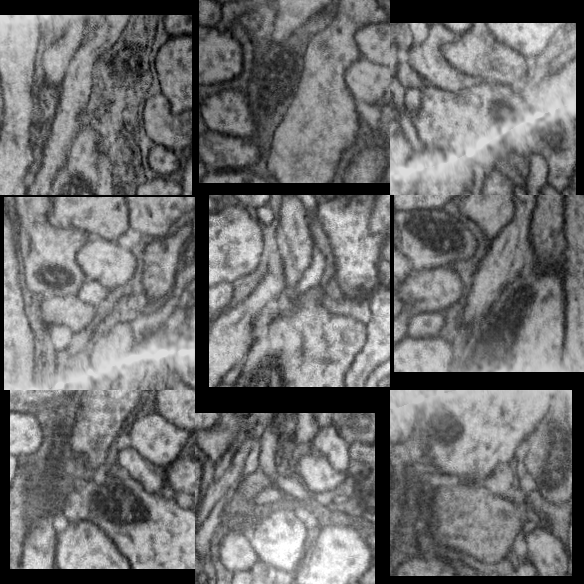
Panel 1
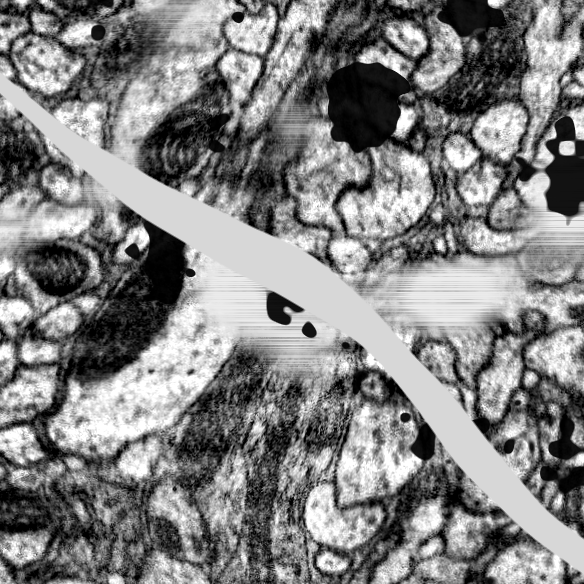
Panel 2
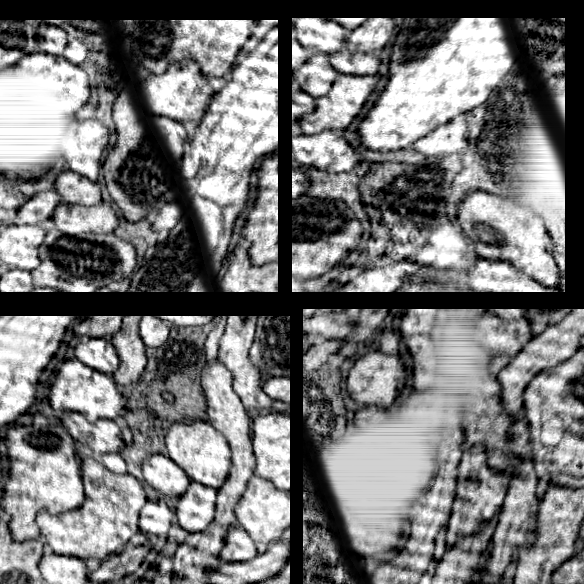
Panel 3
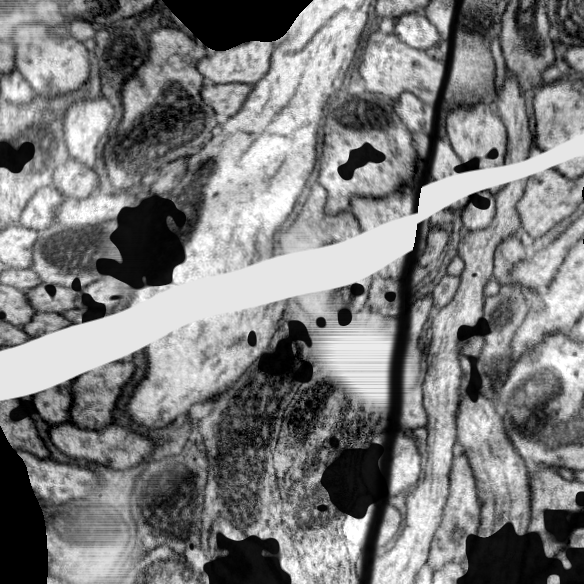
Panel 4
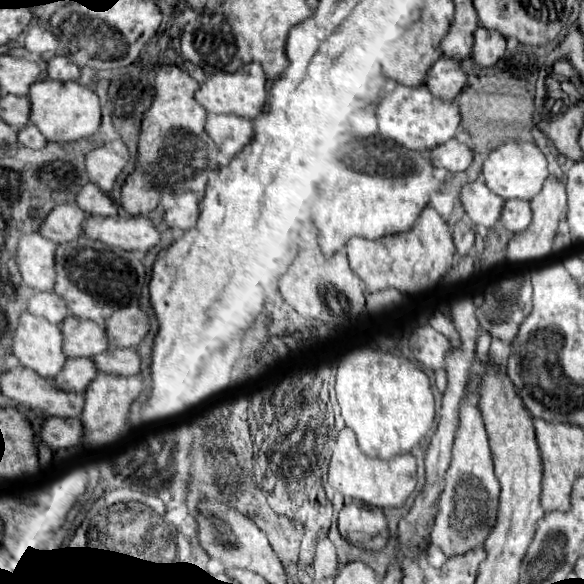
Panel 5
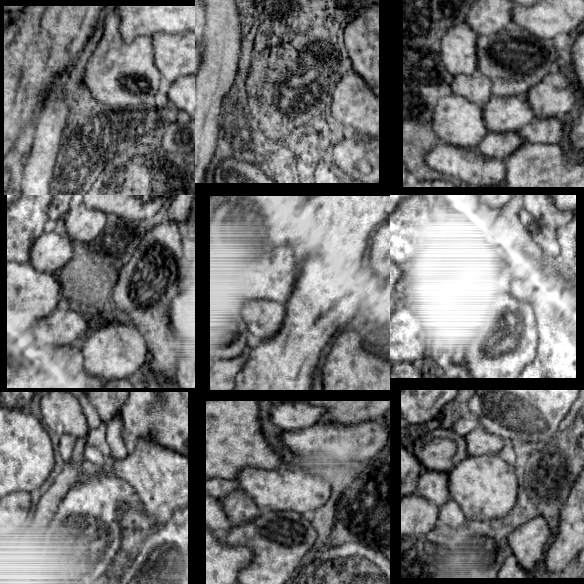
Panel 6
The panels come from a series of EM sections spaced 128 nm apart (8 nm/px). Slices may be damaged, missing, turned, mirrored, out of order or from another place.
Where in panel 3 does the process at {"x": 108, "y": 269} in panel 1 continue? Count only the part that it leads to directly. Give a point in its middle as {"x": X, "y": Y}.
{"x": 67, "y": 576}

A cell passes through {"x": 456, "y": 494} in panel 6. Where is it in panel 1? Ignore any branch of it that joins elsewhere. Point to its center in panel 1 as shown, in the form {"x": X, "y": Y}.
{"x": 211, "y": 57}

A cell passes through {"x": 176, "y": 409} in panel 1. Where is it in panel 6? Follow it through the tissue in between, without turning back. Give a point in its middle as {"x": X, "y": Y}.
{"x": 50, "y": 252}

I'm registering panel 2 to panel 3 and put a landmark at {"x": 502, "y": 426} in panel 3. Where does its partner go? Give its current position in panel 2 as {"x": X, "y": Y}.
{"x": 516, "y": 394}

